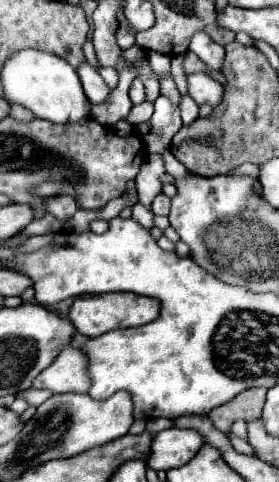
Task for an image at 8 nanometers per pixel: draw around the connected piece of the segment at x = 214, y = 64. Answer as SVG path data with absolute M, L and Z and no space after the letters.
M204 32L194 34L190 42L190 50L214 72L222 72L222 58L224 58L224 48L210 38L206 38Z

